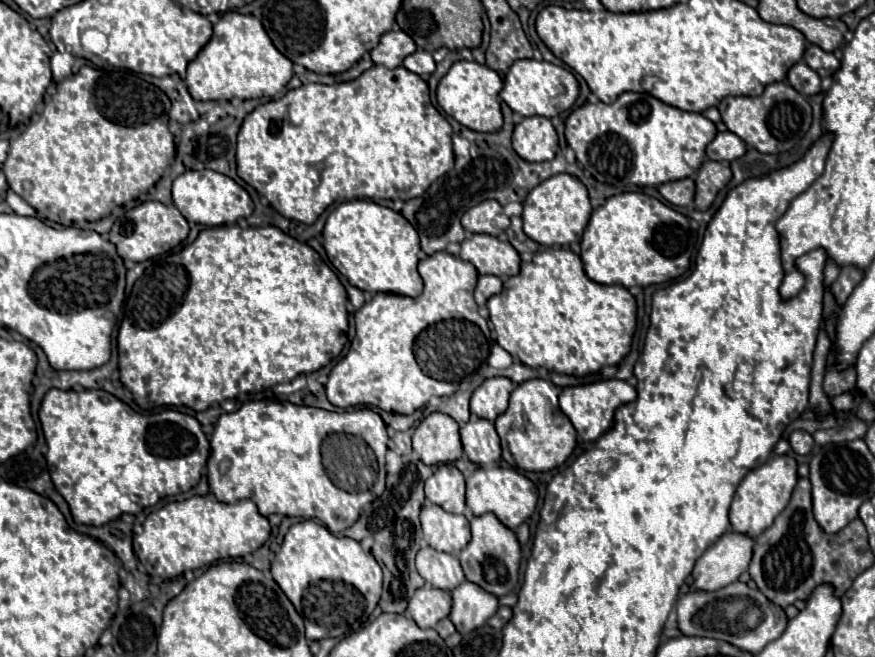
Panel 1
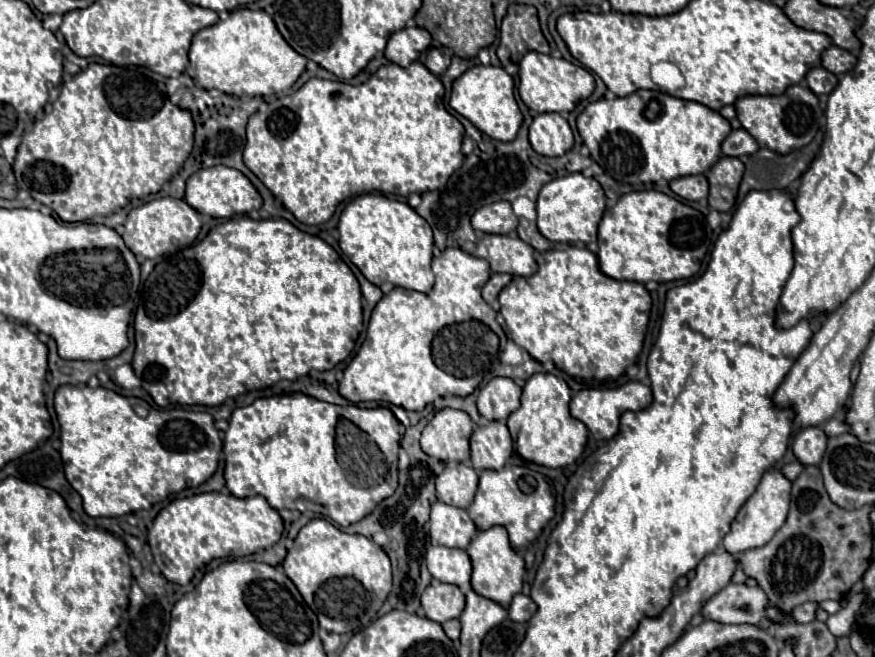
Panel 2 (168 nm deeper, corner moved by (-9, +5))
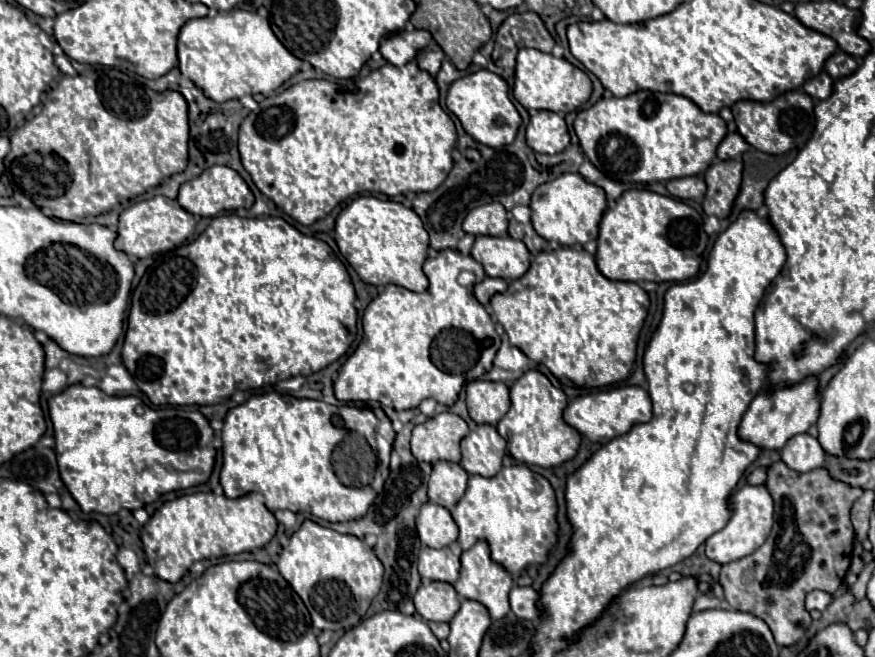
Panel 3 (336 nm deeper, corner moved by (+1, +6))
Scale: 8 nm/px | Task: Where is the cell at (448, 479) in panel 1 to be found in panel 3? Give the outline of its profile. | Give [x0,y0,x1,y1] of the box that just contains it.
[429,462,467,510]

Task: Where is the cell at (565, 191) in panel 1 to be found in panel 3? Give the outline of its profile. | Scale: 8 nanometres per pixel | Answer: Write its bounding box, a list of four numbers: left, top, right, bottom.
[531,174,607,246]

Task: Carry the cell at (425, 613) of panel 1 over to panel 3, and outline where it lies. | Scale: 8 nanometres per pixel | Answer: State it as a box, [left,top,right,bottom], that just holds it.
[413,580,461,622]

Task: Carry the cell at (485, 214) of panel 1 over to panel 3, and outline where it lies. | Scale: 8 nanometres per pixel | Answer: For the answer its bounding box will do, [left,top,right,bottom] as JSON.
[463,202,509,236]

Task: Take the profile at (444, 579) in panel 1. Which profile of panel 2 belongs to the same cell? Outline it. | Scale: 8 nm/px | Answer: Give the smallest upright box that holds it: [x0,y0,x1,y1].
[427,545,471,587]

